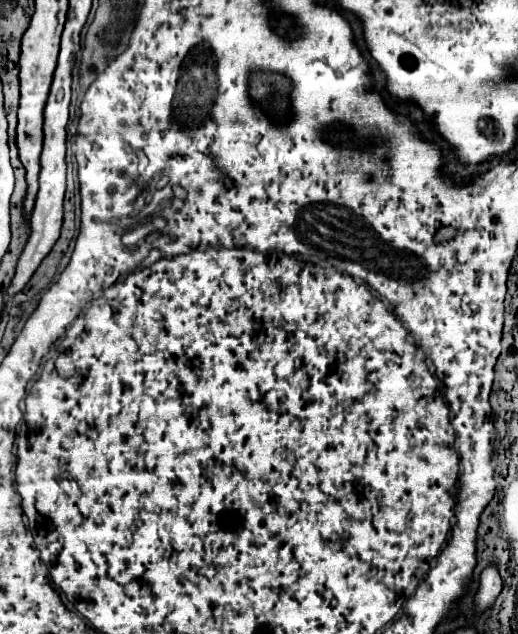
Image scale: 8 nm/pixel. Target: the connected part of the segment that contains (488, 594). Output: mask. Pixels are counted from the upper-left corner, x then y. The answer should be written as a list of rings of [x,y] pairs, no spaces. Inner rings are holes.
[[[490,565],[482,571],[482,577],[480,577],[480,589],[474,597],[476,609],[484,611],[484,609],[492,607],[492,603],[500,595],[500,591],[502,591],[502,579],[498,575],[498,569],[494,565]]]

